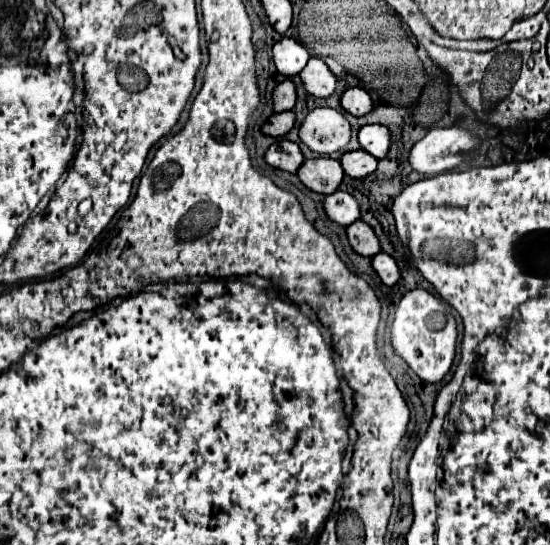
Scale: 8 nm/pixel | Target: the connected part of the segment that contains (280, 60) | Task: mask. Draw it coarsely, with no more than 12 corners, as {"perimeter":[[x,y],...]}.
{"perimeter":[[284,37],[274,45],[276,71],[294,77],[310,55],[302,43]]}

